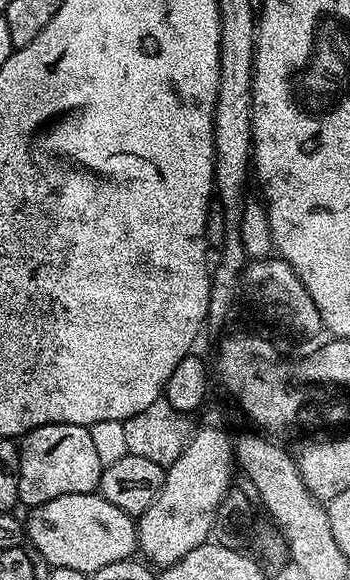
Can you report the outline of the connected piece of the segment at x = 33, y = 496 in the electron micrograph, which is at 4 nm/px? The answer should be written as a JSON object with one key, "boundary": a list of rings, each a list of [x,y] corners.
{"boundary":[[[48,424],[32,428],[20,441],[19,494],[22,505],[36,506],[51,502],[63,494],[87,494],[101,487],[101,463],[83,424]]]}

